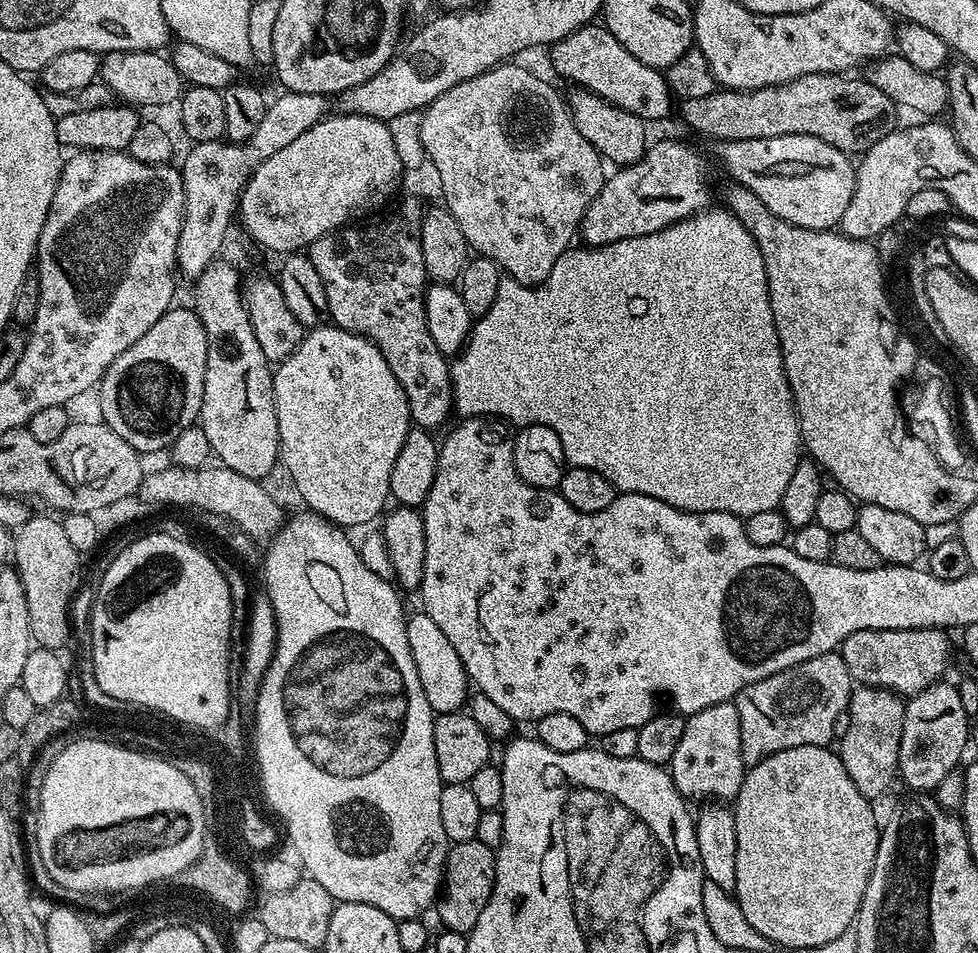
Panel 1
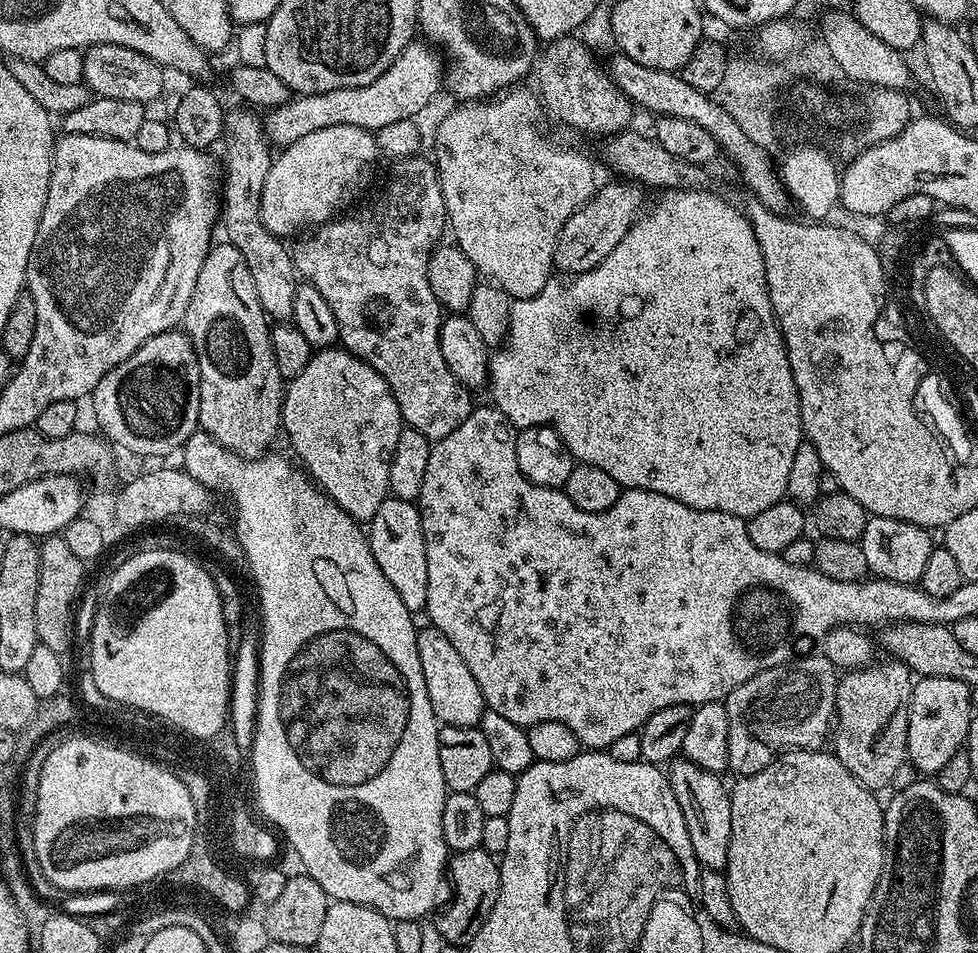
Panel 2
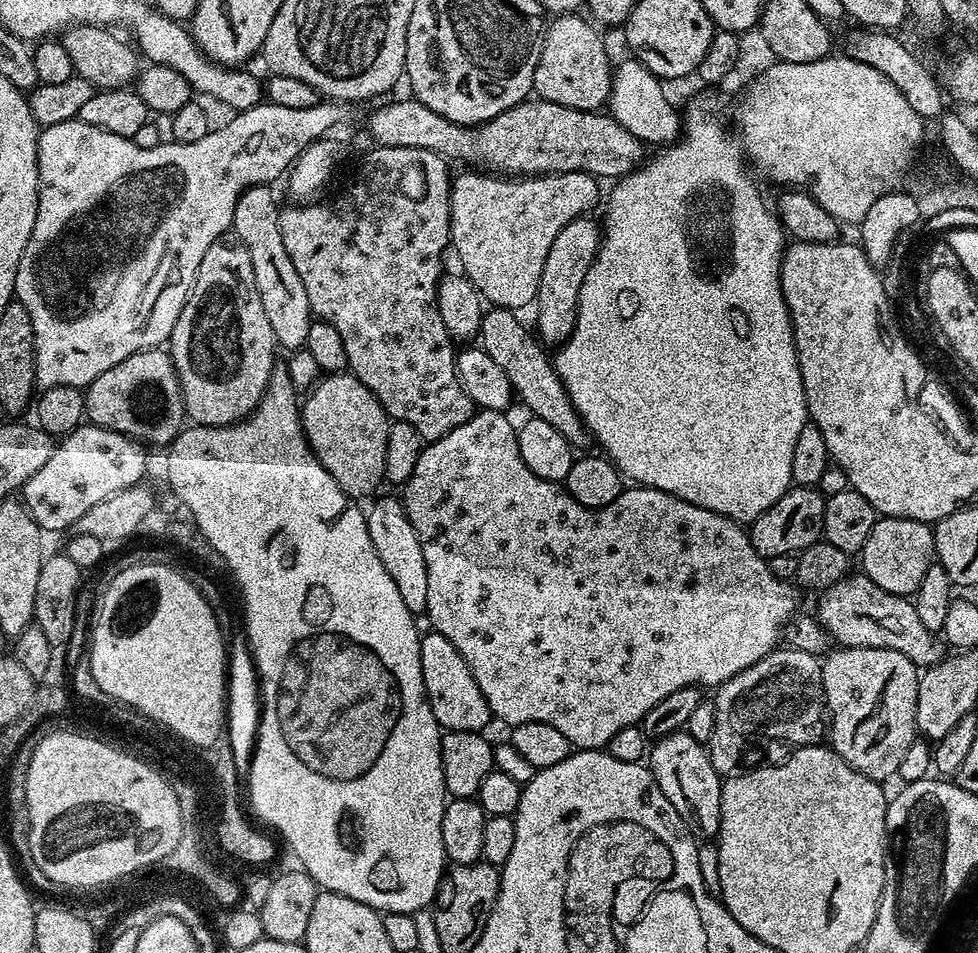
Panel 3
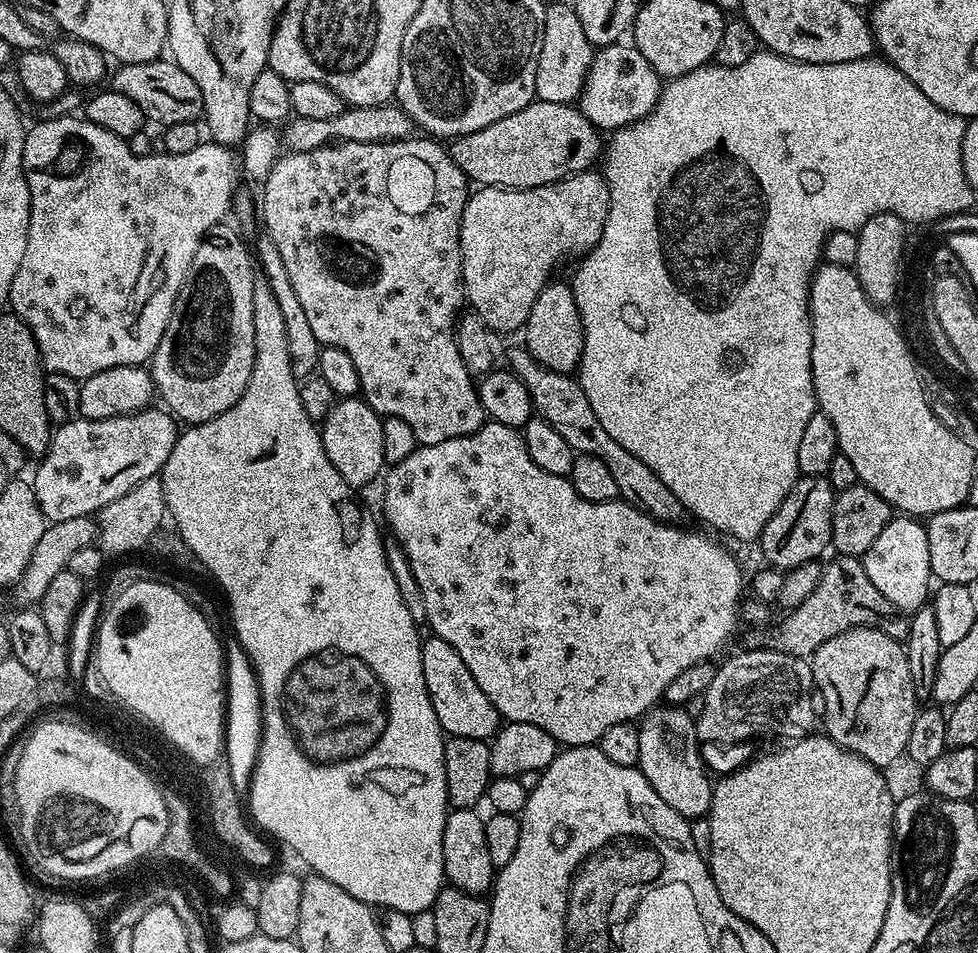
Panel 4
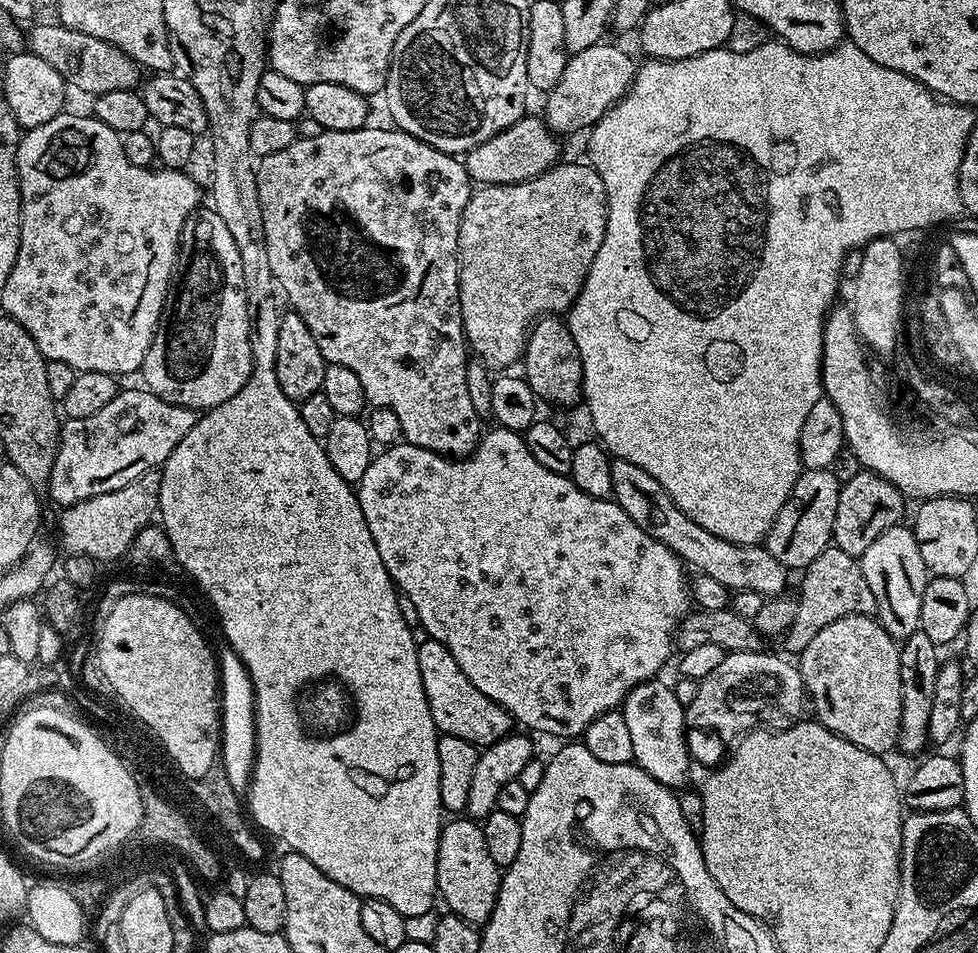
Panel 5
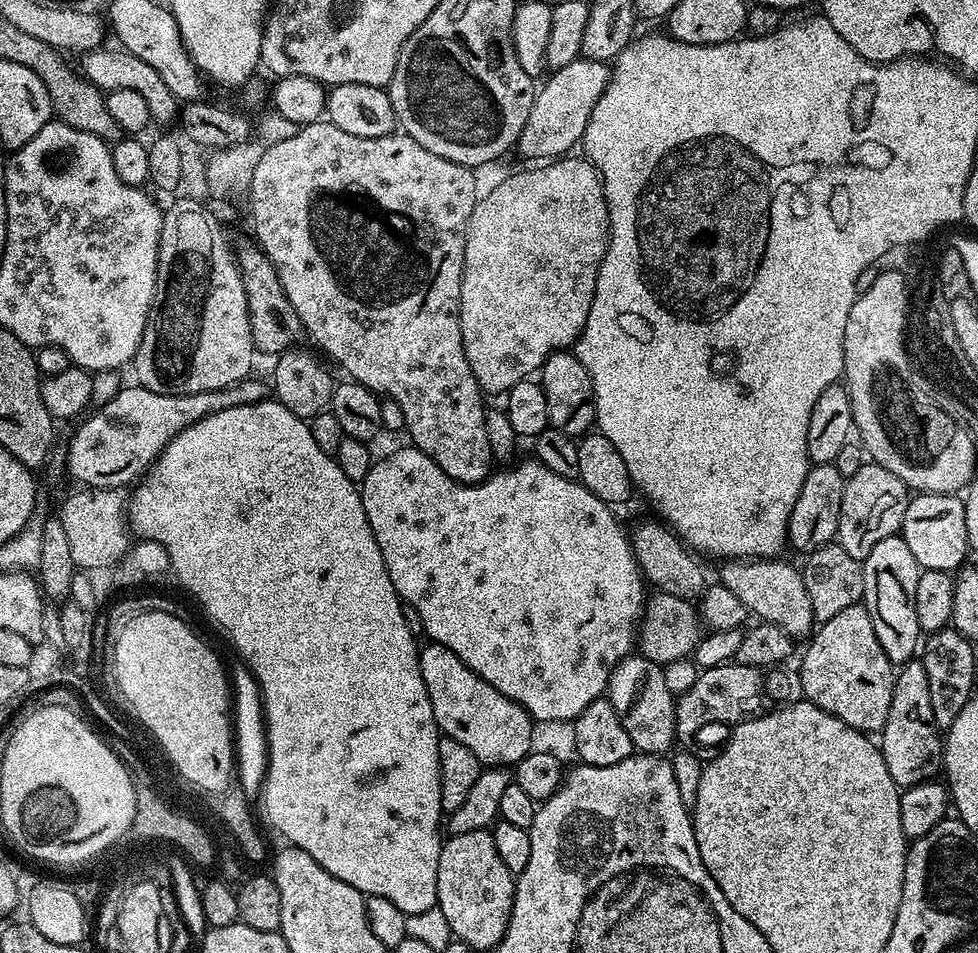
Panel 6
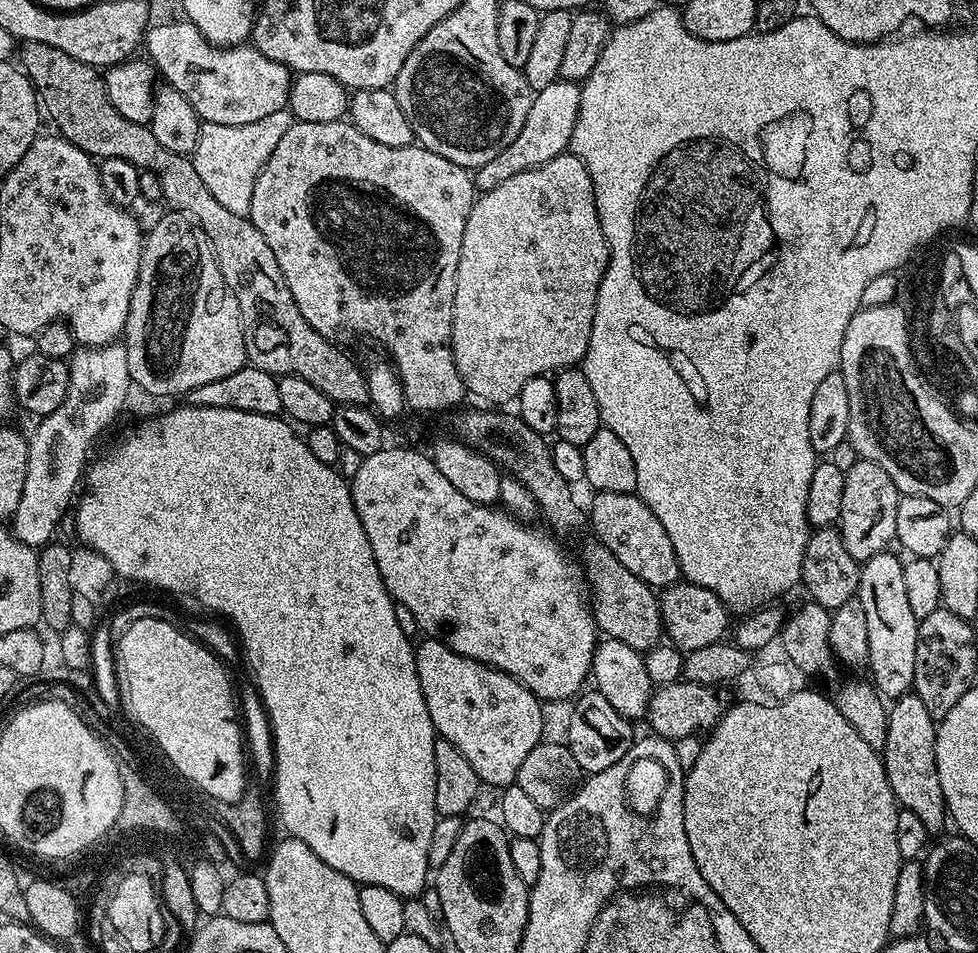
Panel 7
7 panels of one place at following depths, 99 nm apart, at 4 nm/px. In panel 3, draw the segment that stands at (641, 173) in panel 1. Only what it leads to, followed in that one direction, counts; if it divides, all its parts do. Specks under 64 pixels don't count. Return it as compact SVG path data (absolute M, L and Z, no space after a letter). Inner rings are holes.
M582 215L574 222L562 226L562 230L558 230L558 238L554 238L554 242L550 245L550 254L546 254L546 263L542 265L542 278L534 301L534 309L536 308L536 328L534 324L534 332L540 343L545 346L565 344L576 328L576 315L580 305L582 282L586 282L586 274L590 270L592 263L596 261L596 255L600 249L600 241L602 239L601 225L597 221L595 224L594 221L588 219L592 218Z

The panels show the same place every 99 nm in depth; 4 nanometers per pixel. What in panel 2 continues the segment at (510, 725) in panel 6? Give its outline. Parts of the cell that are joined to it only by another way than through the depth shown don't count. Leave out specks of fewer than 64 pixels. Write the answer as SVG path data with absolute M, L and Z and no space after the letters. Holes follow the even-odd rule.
M431 626L421 627L416 634L418 642L418 662L422 662L422 678L426 678L426 694L441 725L466 726L475 728L486 709L482 690L470 674L470 666L462 659L462 654L454 650L454 645L438 629Z

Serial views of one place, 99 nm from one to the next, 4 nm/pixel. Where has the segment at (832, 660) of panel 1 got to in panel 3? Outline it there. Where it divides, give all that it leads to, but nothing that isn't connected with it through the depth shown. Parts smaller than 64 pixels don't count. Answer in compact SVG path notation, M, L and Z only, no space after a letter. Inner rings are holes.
M780 646L715 689L716 725L710 755L716 772L732 774L741 767L740 751L752 735L785 740L792 744L788 746L812 746L823 732L825 735L825 725L820 725L820 719L826 716L820 665L821 661L809 652Z

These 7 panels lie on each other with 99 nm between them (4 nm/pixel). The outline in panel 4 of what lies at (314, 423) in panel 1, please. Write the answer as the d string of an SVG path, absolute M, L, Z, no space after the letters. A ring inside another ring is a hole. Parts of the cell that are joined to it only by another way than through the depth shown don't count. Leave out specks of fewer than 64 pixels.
M362 398L341 399L322 423L324 449L338 474L353 490L360 490L385 467L382 454L382 417Z

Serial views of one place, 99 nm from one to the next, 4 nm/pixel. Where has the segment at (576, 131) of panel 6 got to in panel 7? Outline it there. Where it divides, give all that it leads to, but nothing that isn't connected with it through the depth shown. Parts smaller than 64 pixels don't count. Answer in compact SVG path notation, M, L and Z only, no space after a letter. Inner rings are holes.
M557 78L550 86L546 86L540 92L535 93L530 106L530 114L526 114L526 122L522 126L522 130L518 130L518 138L514 138L514 142L510 142L510 146L506 146L506 150L502 150L502 154L497 154L495 158L490 158L490 162L486 162L481 168L475 169L474 179L477 189L481 193L489 192L494 190L494 186L502 186L502 182L506 182L506 178L514 178L514 174L522 174L531 168L541 168L546 162L565 155L569 151L574 126L578 122L580 90L581 85L579 83Z

